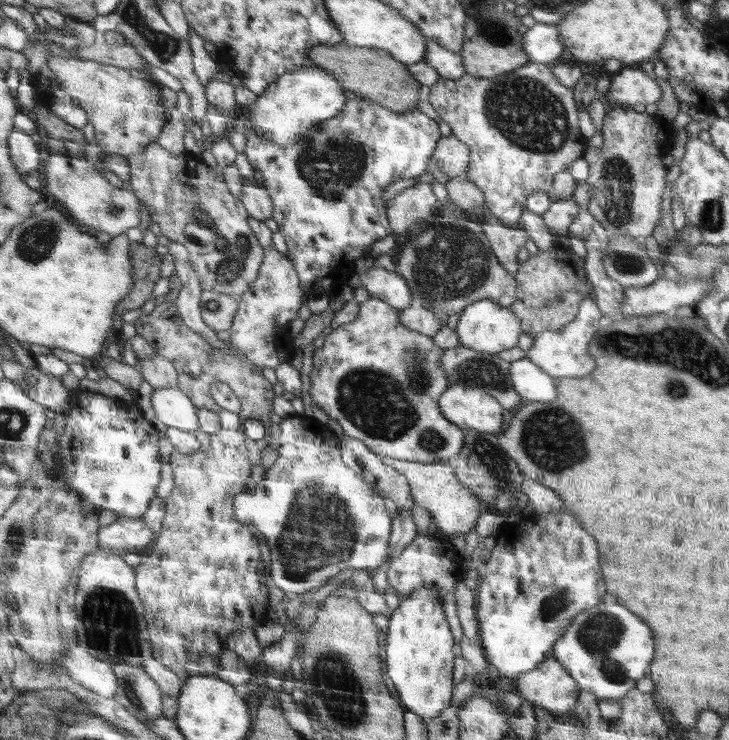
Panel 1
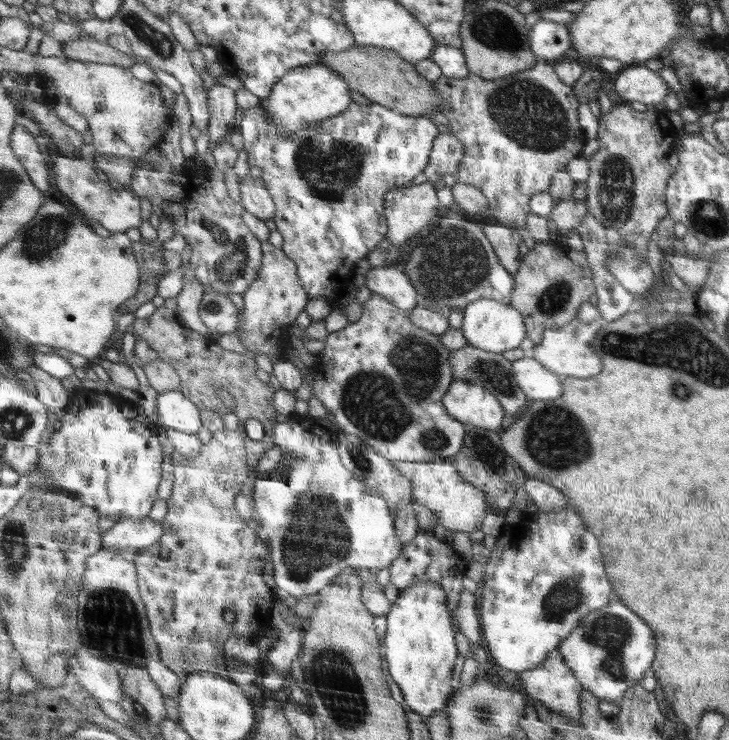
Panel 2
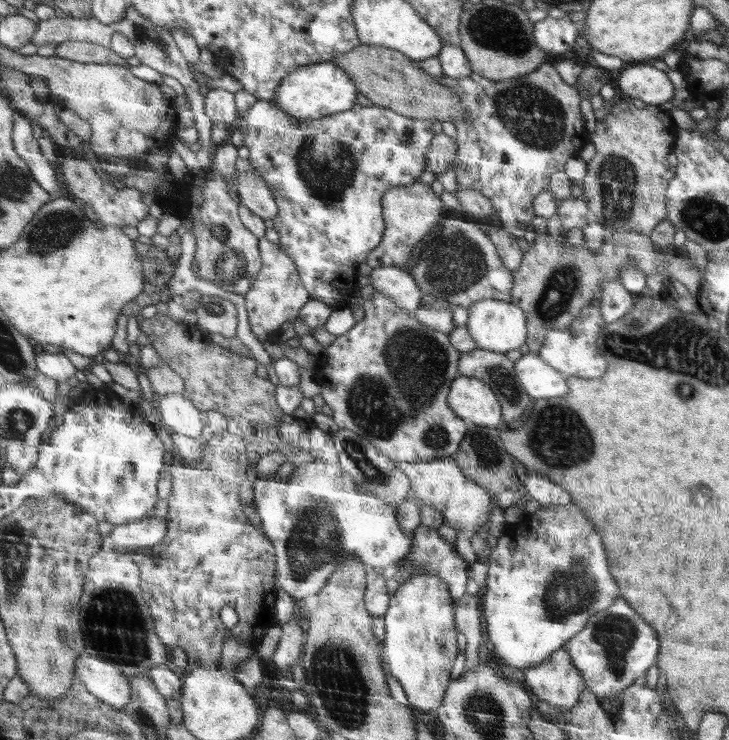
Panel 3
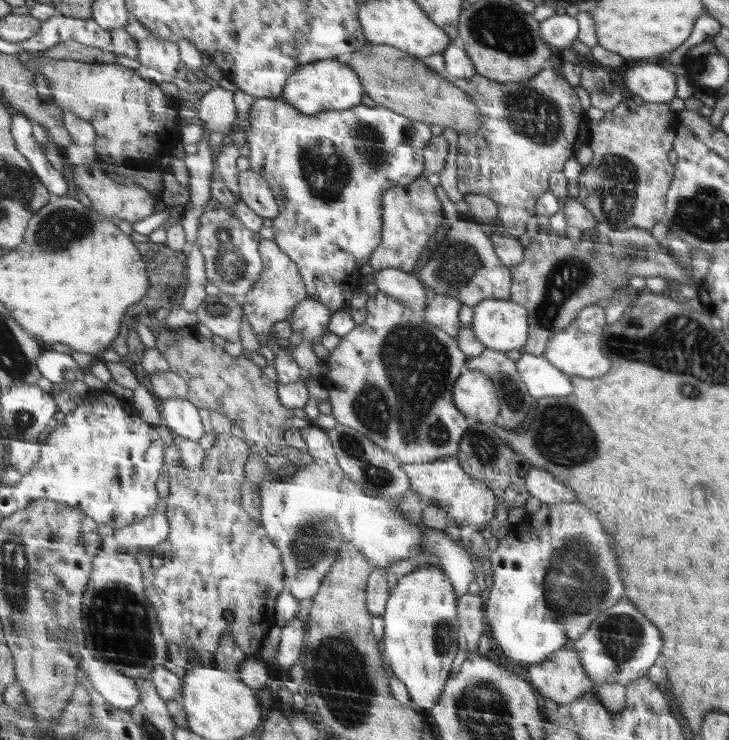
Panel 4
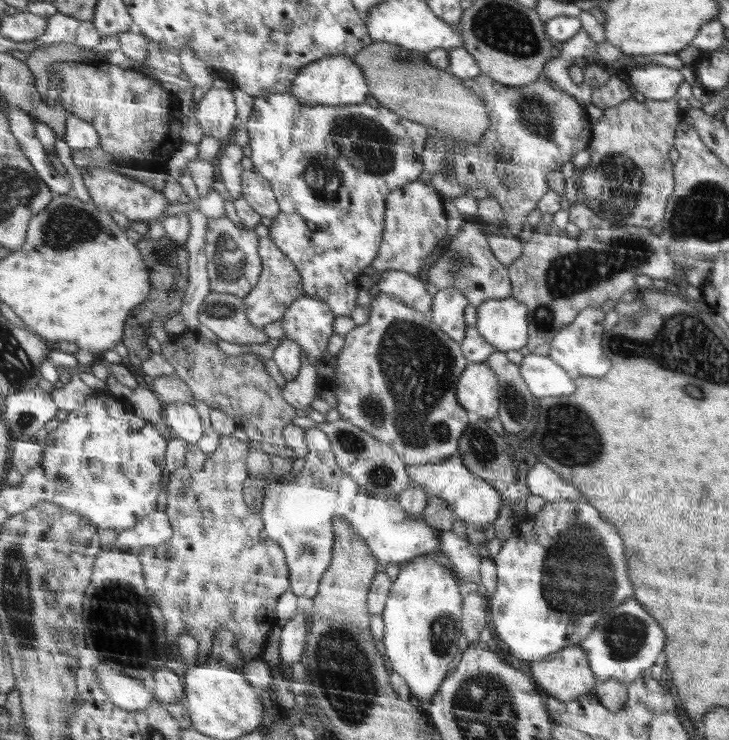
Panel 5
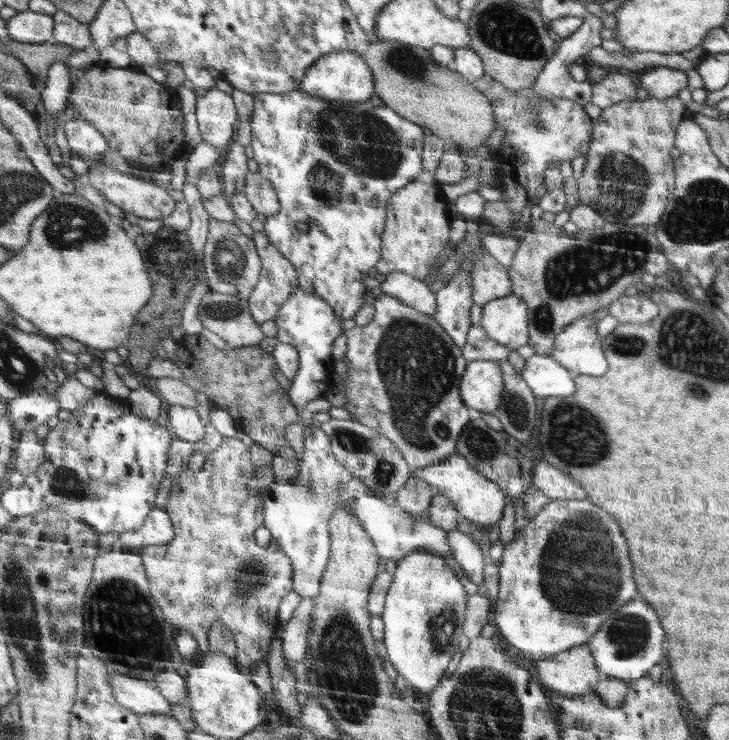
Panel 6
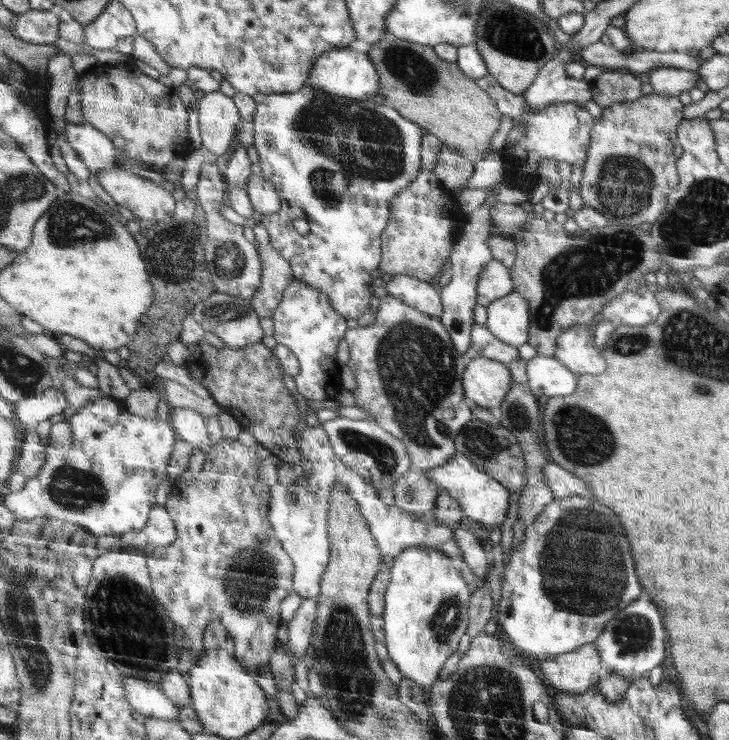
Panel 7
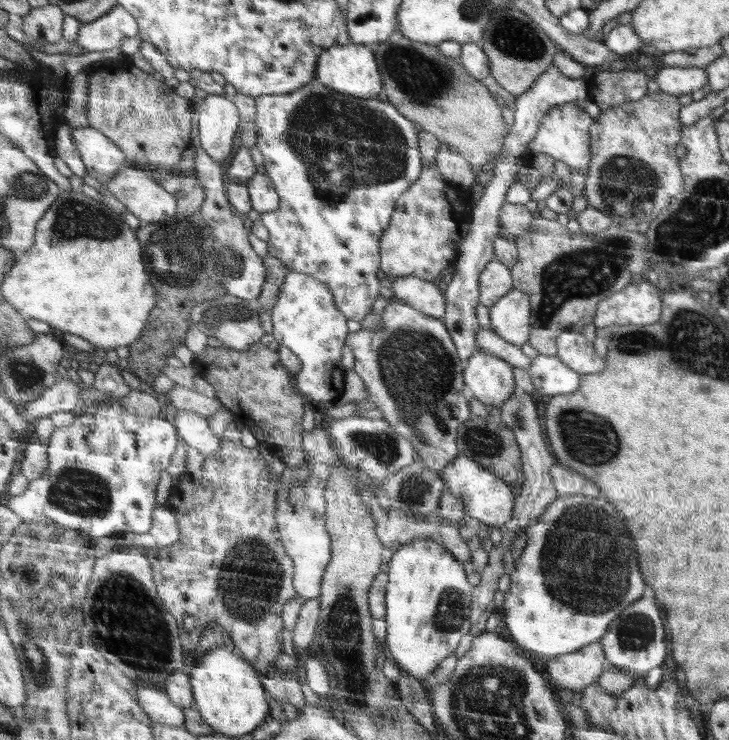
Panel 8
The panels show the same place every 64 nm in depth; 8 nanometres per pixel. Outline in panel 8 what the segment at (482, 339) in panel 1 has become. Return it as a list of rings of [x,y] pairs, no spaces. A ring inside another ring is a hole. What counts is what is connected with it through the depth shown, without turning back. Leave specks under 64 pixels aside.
[[[514,289],[489,307],[491,330],[504,340],[522,346],[529,340],[532,304],[525,291]]]

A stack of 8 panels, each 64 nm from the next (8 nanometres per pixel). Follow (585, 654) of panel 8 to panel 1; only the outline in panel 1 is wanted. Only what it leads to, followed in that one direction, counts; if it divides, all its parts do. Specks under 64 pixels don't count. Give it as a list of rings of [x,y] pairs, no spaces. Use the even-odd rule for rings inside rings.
[[[551,654],[536,669],[522,673],[516,690],[533,706],[545,708],[552,713],[572,715],[581,688],[569,671]]]

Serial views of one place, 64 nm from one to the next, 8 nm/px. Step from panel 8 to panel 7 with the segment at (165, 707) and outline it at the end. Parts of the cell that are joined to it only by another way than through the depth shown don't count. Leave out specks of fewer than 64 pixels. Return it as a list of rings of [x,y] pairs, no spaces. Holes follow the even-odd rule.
[[[125,675],[125,689],[128,703],[141,714],[164,720],[179,720],[181,717],[181,708],[166,695],[161,683]]]

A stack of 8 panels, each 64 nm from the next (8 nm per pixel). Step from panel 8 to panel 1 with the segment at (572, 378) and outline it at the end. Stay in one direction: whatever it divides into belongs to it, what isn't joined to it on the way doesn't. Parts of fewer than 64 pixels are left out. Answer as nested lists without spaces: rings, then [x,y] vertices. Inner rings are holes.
[[[525,357],[510,363],[509,373],[514,390],[525,404],[550,402],[556,398],[558,380]]]

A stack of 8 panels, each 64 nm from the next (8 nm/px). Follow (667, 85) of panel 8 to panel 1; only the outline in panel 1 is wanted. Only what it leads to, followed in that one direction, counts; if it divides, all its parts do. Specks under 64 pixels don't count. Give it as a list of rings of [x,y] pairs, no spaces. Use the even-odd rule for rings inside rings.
[[[639,67],[621,69],[611,77],[608,105],[633,108],[637,104],[649,105],[660,100],[662,92],[654,78]]]

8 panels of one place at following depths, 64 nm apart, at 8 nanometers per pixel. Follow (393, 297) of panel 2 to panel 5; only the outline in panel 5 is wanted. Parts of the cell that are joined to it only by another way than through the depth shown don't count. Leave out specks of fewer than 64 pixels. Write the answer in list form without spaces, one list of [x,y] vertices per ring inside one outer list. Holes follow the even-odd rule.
[[[401,270],[384,271],[376,286],[380,293],[389,294],[414,310],[429,312],[433,304],[433,296],[426,292],[424,282]]]

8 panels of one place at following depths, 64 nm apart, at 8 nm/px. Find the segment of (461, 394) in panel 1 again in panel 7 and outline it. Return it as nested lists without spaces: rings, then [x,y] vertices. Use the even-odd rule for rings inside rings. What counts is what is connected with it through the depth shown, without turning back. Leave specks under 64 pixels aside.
[[[476,357],[465,370],[464,383],[465,395],[470,398],[471,404],[492,409],[501,405],[513,381],[506,364]]]

